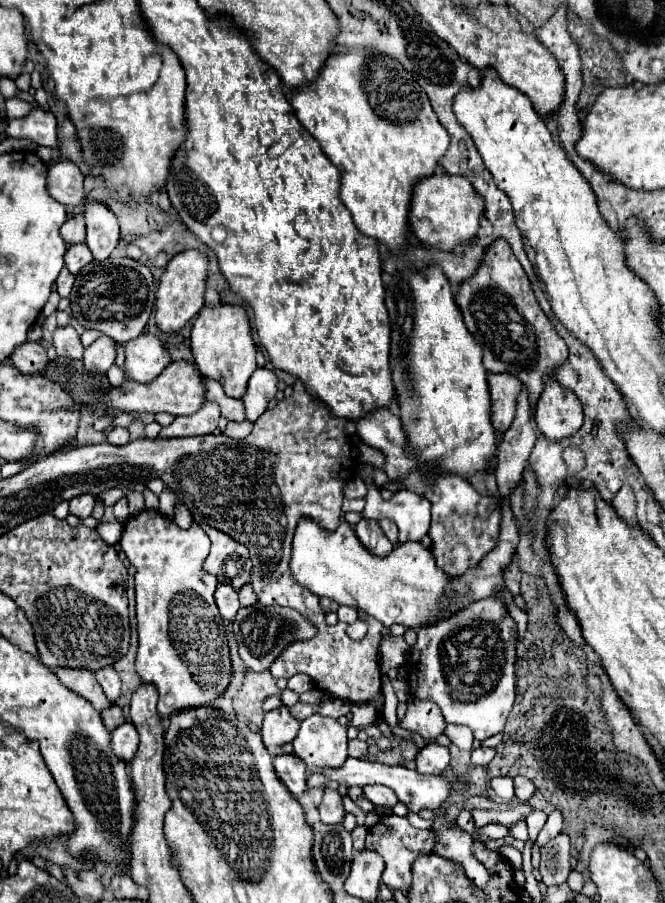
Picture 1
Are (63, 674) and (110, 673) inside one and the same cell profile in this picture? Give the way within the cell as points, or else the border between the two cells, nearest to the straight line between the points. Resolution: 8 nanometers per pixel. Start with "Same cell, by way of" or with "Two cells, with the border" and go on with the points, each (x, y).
Two cells, with the border (95, 673), (95, 677), (98, 681), (98, 684), (100, 684), (102, 690), (104, 691), (104, 694), (106, 695), (106, 698), (111, 703)

